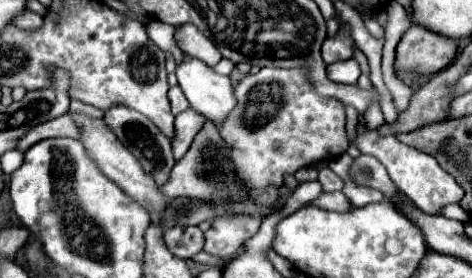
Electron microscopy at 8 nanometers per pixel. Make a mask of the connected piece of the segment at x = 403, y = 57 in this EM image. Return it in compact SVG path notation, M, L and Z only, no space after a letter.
M412 25L396 47L394 71L400 81L406 75L434 75L450 65L456 53L456 41L430 33L418 25Z

